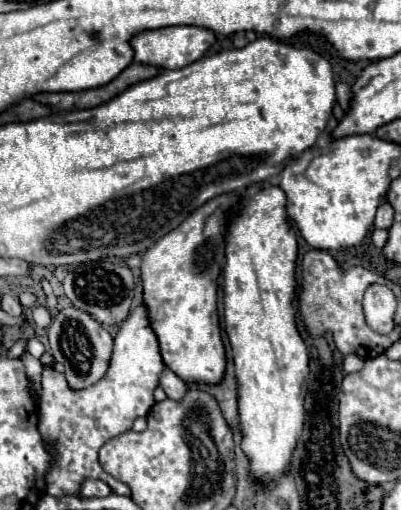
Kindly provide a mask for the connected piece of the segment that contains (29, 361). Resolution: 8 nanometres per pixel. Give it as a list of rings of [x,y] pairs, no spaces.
[[[25,353],[21,359],[23,359],[25,369],[27,369],[27,375],[29,375],[29,379],[31,379],[33,393],[37,395],[37,393],[39,393],[39,389],[41,389],[39,379],[41,379],[41,369],[43,369],[43,365],[41,365],[41,361],[37,361],[37,359],[35,359],[33,355],[29,355],[29,353]]]

